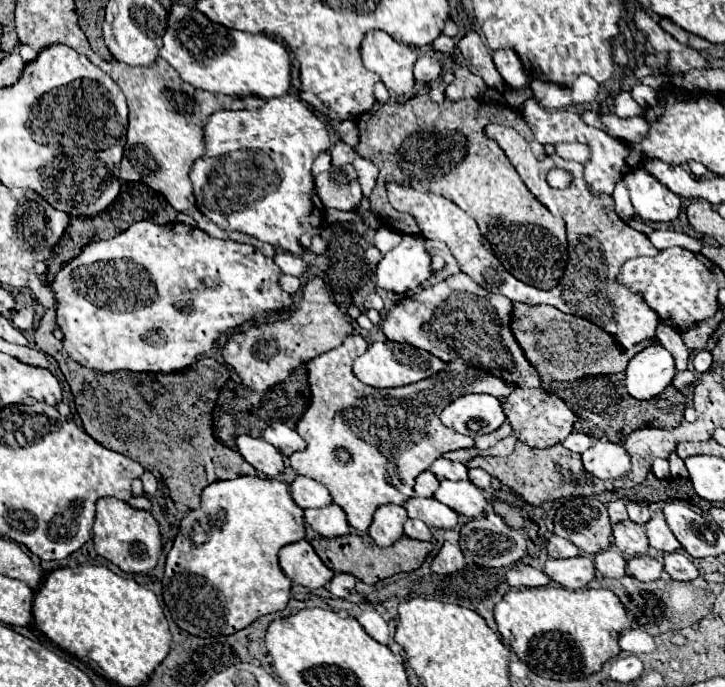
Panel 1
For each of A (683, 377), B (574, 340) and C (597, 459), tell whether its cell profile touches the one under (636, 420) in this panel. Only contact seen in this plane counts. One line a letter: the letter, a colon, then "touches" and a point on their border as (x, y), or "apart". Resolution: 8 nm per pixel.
A: touches (676, 388)
B: touches (585, 376)
C: touches (609, 440)

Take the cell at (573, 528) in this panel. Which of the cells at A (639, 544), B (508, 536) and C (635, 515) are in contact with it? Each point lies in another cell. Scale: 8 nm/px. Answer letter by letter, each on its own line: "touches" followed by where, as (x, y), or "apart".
A: touches (612, 533)
B: apart
C: apart

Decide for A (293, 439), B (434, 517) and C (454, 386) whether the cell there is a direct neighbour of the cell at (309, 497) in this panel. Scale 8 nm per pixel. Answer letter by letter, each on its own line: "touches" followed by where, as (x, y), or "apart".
A: apart
B: apart
C: touches (319, 482)

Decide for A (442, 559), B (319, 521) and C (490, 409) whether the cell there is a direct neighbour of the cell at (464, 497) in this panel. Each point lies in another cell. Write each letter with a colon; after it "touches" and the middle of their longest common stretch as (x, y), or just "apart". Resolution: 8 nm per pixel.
A: apart
B: apart
C: apart

